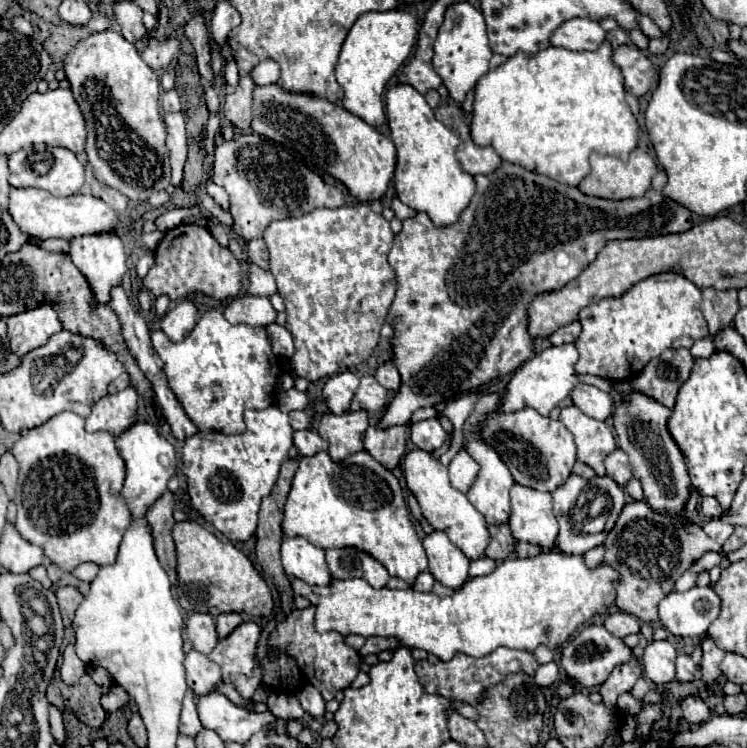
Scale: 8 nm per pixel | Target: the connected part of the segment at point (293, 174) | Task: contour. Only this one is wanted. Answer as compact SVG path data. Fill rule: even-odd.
M223 124L221 138L225 138L227 142L215 148L213 182L227 190L231 202L231 216L235 220L233 230L243 240L261 238L263 230L273 220L283 220L295 214L311 212L315 208L343 206L343 194L339 188L327 186L321 176L311 172L281 146L255 132L241 134L237 138L233 136L235 128L231 124Z

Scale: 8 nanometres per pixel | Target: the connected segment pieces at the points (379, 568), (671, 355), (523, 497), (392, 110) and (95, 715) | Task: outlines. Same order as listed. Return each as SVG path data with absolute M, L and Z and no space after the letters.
M329 548L325 550L327 566L333 578L363 578L373 588L383 588L389 580L385 566L371 554L357 548Z
M687 348L665 350L641 370L641 374L633 380L633 388L655 398L663 406L673 408L677 392L689 378L691 368L693 356Z
M513 484L509 528L515 540L551 548L559 532L555 514L551 510L551 494Z
M411 84L391 86L385 94L385 104L389 134L397 148L395 190L399 200L417 212L427 212L437 226L455 224L475 194L473 176L465 174L455 158L459 146L457 134L435 118L425 96L419 94Z
M89 674L81 676L81 680L75 686L67 686L55 676L47 688L47 700L59 712L71 712L75 714L83 724L91 728L101 728L105 720L105 710L99 704L99 698L103 694L103 688L97 686Z

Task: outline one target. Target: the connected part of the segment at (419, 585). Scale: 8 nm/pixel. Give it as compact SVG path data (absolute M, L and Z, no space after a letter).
M421 572L419 576L417 576L417 580L415 580L415 584L413 584L413 588L417 590L417 592L431 592L431 588L433 588L433 576L429 574L429 572Z

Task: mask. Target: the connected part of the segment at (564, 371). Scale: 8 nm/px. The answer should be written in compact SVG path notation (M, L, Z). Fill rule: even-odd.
M563 344L563 346L551 346L535 356L531 356L513 376L507 384L507 392L503 398L503 404L499 406L501 412L515 412L521 408L535 408L541 416L549 416L549 412L569 396L573 386L579 382L575 374L575 362L579 354L575 344Z

